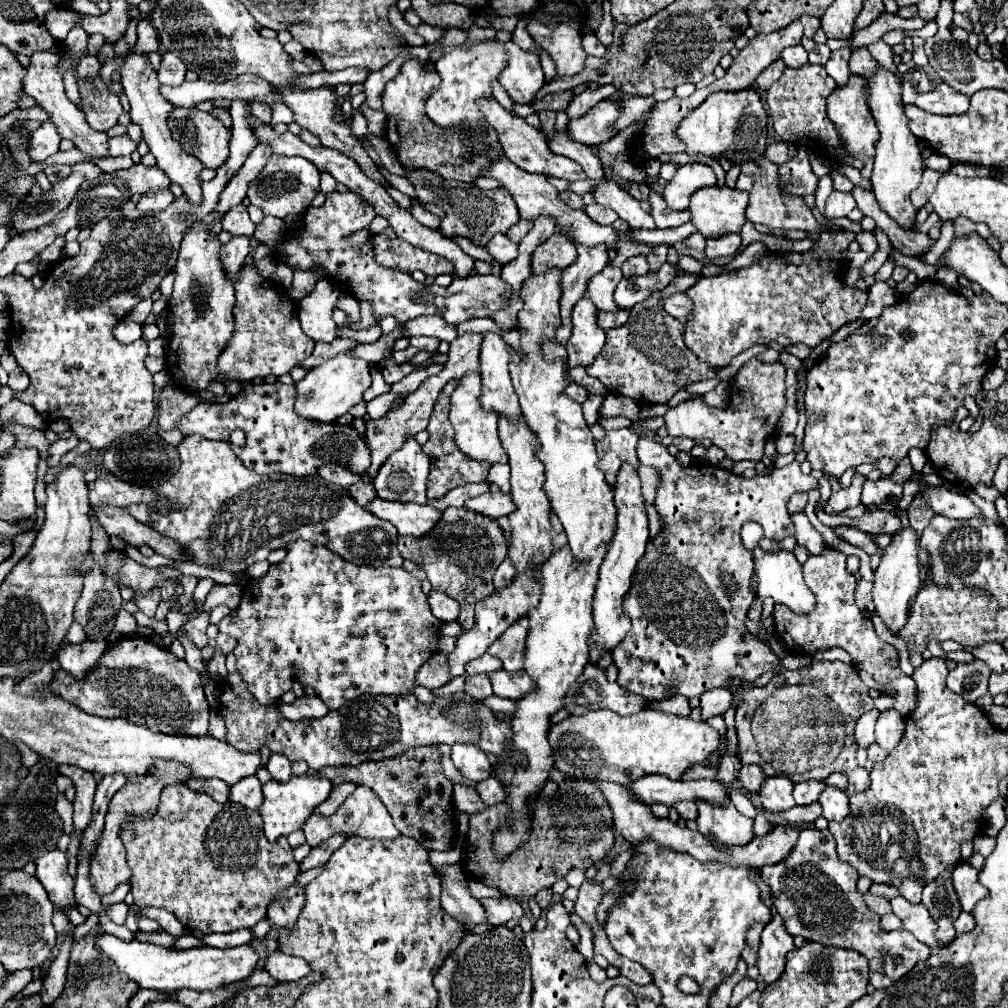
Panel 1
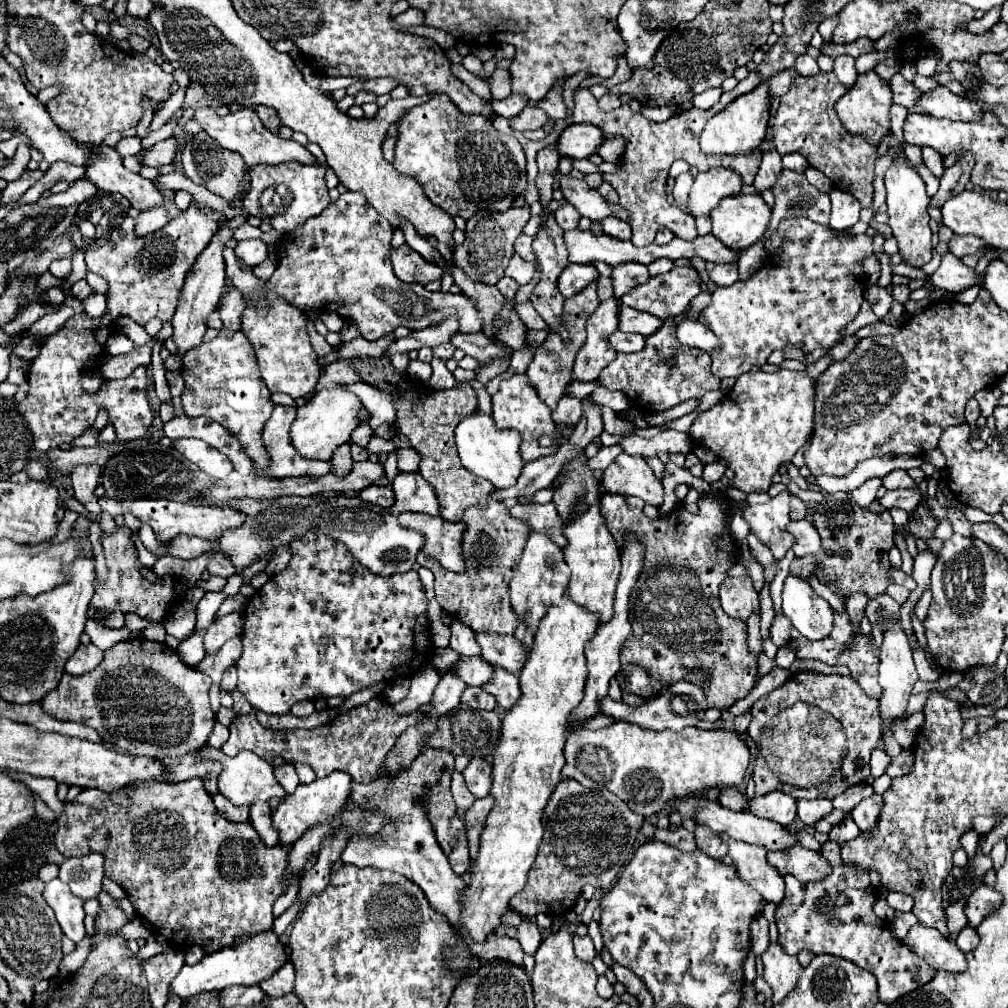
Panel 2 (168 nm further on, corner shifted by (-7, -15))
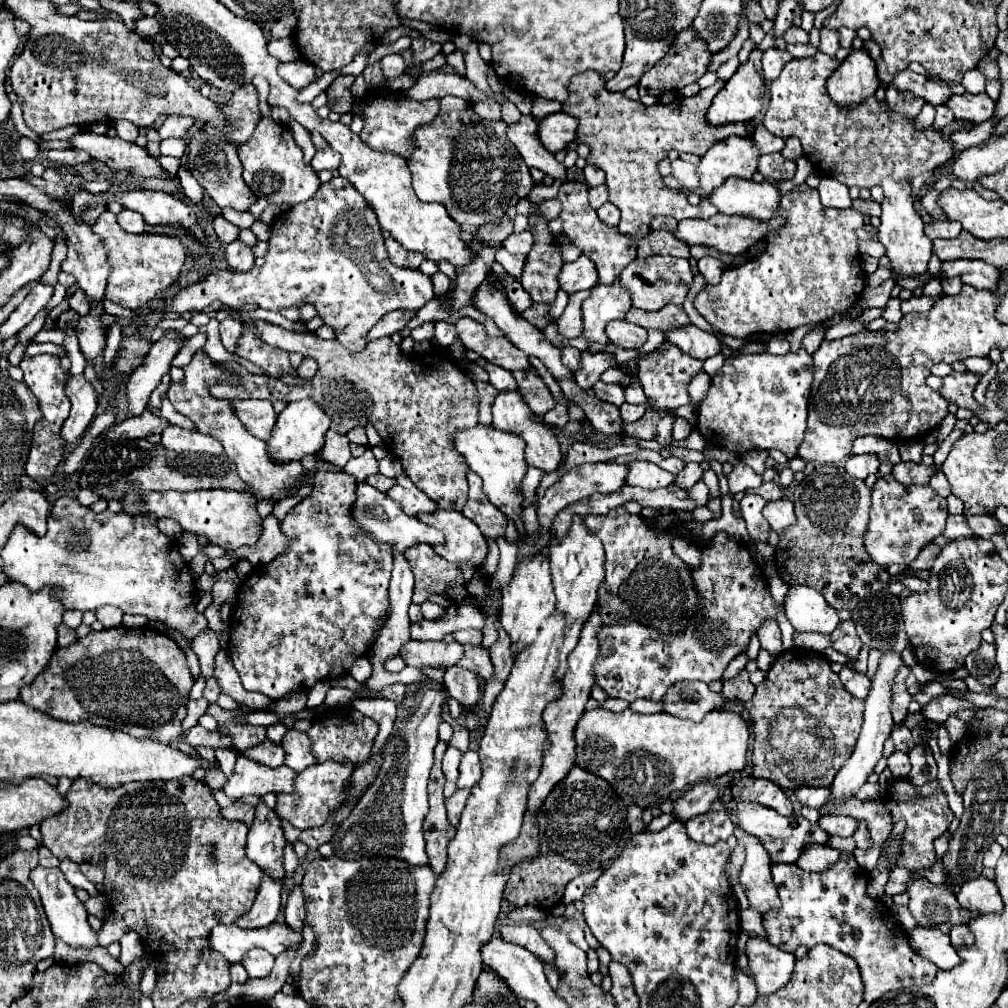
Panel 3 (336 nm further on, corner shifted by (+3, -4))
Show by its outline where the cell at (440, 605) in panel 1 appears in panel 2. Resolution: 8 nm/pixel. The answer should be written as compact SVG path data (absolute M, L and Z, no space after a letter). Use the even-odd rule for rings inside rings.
M452 621L450 623L450 649L458 651L460 655L480 655L480 647L474 639L474 631L470 631L470 627L466 627L462 621Z

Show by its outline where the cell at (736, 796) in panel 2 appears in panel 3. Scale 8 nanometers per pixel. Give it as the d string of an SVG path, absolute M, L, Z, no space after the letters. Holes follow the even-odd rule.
M700 782L700 784L694 784L688 792L684 792L676 802L674 802L674 810L672 810L672 816L678 820L678 822L688 822L688 818L694 818L698 814L704 814L708 812L710 804L718 798L718 790L708 784L708 782Z

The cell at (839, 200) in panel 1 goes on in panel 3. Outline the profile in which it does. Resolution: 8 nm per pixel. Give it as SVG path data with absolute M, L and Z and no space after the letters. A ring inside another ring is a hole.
M822 178L820 186L820 200L828 208L850 208L852 200L848 196L848 186L840 184L836 178Z

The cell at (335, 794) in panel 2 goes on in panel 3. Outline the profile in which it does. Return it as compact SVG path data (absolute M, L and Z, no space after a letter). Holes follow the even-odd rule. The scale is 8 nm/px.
M322 762L306 768L296 776L298 794L276 794L278 804L274 812L278 814L278 818L290 822L298 830L322 826L328 820L328 814L342 804L354 768L356 768L354 764L346 764L346 762Z

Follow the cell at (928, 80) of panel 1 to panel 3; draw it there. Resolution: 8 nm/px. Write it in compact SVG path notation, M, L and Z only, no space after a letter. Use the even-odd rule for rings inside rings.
M980 92L980 94L962 94L962 96L952 96L946 104L956 118L960 120L970 120L970 122L986 122L990 118L994 118L994 108L996 108L996 102L986 94L986 92Z

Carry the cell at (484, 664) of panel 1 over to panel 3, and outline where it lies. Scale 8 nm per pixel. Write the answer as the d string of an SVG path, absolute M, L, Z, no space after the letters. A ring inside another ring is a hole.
M408 640L400 648L400 656L406 662L406 666L434 666L434 668L446 668L458 664L458 660L464 656L464 650L458 642L414 642Z

